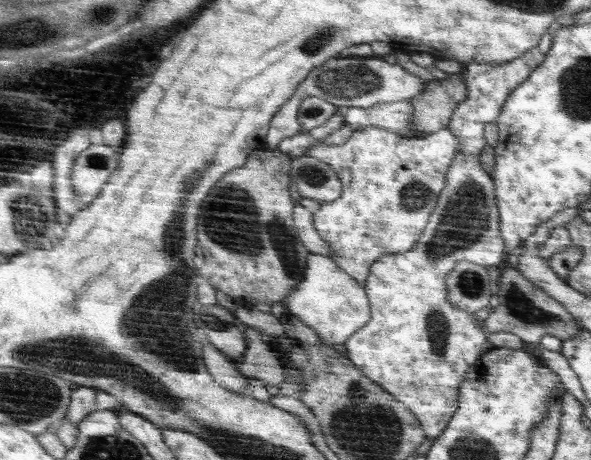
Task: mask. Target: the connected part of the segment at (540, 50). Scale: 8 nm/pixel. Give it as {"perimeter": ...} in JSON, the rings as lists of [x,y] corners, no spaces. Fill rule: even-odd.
{"perimeter":[[[549,30],[538,45],[521,58],[503,64],[470,63],[464,66],[463,75],[468,84],[469,97],[457,107],[447,129],[460,141],[460,154],[449,167],[447,185],[441,192],[436,209],[429,218],[425,233],[420,241],[406,253],[386,254],[372,266],[368,281],[364,283],[366,295],[372,307],[372,319],[368,325],[342,343],[346,355],[374,383],[381,384],[390,394],[396,396],[420,420],[425,435],[436,438],[446,427],[458,408],[458,385],[470,371],[473,363],[480,360],[481,347],[488,342],[484,321],[479,321],[474,313],[462,311],[449,301],[449,287],[446,278],[452,274],[459,262],[471,262],[482,268],[499,265],[503,261],[504,236],[501,234],[500,209],[497,208],[496,184],[485,172],[481,162],[481,151],[488,146],[485,127],[496,122],[504,109],[508,95],[528,79],[528,75],[546,59],[552,47],[554,34]]]}

